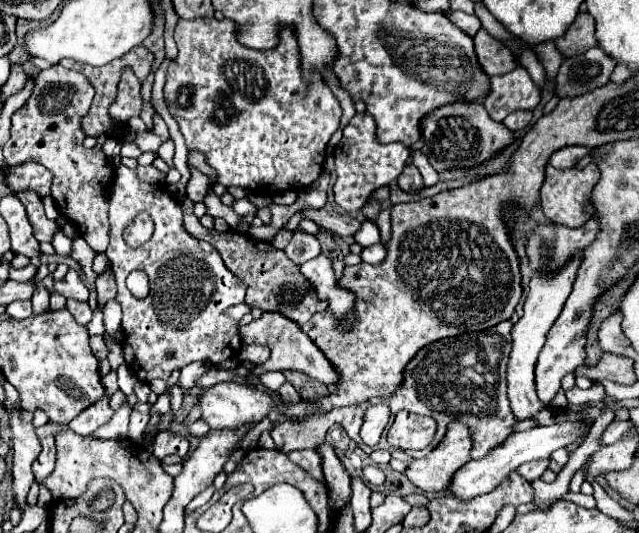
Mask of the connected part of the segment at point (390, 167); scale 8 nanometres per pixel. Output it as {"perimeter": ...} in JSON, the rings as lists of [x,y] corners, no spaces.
{"perimeter":[[[357,113],[343,129],[343,139],[335,147],[335,171],[337,171],[337,181],[333,187],[335,203],[347,213],[357,213],[367,203],[367,199],[373,195],[375,189],[389,185],[401,175],[409,156],[410,148],[403,143],[381,145],[375,139],[373,117],[367,113]]]}

